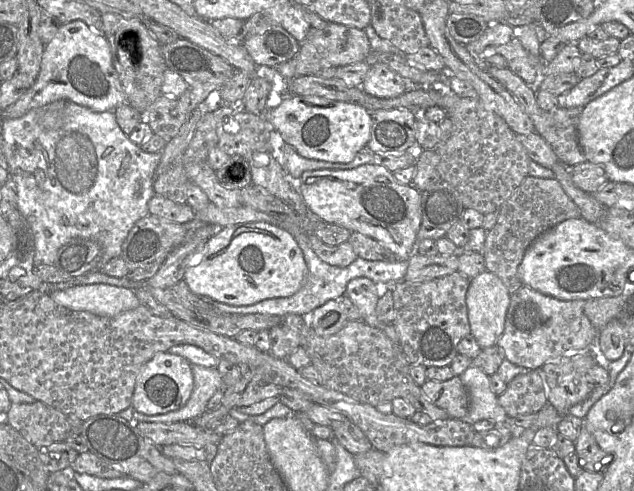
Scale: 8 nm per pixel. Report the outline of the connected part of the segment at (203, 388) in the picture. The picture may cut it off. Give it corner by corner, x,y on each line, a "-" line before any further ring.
191,364
194,376
194,389
188,402
182,408
165,414
148,415
165,421
186,422
207,411
209,399
219,390
225,388
222,377
216,367
206,368
201,365

